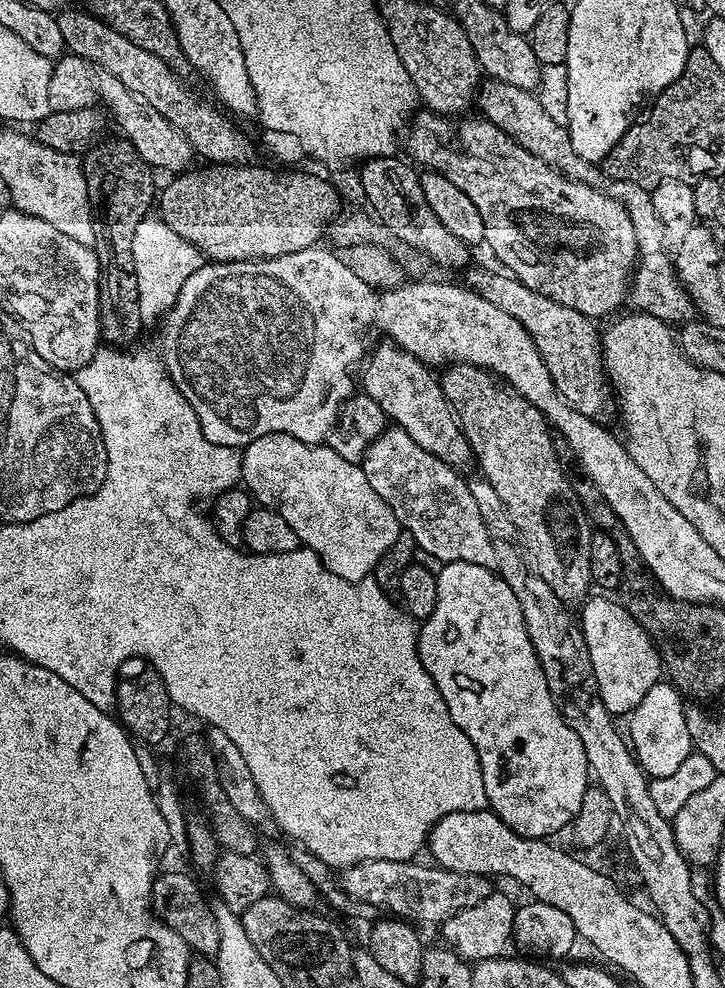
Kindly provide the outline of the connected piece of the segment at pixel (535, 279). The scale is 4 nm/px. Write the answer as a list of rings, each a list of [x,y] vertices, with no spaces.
[[[427,110],[417,111],[407,129],[411,159],[421,169],[440,172],[450,178],[450,182],[454,182],[454,186],[458,186],[458,190],[478,206],[486,248],[496,255],[501,269],[507,270],[530,290],[571,310],[578,310],[579,314],[599,318],[611,312],[619,313],[619,308],[629,299],[632,273],[638,264],[636,251],[642,248],[628,211],[610,198],[607,191],[563,176],[540,158],[534,158],[530,150],[522,150],[514,138],[488,120],[464,119],[468,118],[449,118]]]

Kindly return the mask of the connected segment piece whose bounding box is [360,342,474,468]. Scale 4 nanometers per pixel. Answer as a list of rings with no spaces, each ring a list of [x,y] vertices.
[[[391,342],[383,343],[369,353],[361,367],[363,393],[378,402],[389,421],[406,430],[422,450],[435,454],[440,461],[455,468],[470,464],[474,458],[472,448],[440,388],[439,379],[421,360]]]

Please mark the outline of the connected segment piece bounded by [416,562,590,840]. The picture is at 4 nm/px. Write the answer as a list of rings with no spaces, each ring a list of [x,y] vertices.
[[[470,562],[445,564],[441,572],[436,574],[436,585],[438,586],[438,602],[434,606],[434,614],[430,614],[430,618],[419,625],[416,637],[416,649],[420,655],[422,666],[426,670],[426,674],[430,674],[434,686],[438,686],[438,694],[442,694],[442,702],[446,702],[446,706],[450,710],[450,718],[454,718],[454,726],[458,726],[464,731],[478,754],[482,782],[488,799],[487,807],[495,812],[510,830],[527,839],[552,838],[555,832],[560,832],[563,828],[565,831],[575,820],[578,810],[582,810],[582,794],[586,794],[586,790],[590,787],[590,769],[586,750],[582,750],[582,742],[578,738],[578,734],[574,734],[574,730],[564,720],[564,715],[556,709],[554,698],[546,686],[546,674],[538,662],[538,654],[534,654],[530,634],[526,634],[522,606],[518,606],[518,598],[514,598],[514,590],[510,590],[510,586],[506,586],[504,579],[497,576],[493,569],[474,566]]]

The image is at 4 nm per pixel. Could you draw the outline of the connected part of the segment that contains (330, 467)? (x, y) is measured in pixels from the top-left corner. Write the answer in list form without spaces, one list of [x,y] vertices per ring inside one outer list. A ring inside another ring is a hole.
[[[281,432],[266,434],[262,438],[254,438],[254,442],[244,445],[242,449],[240,479],[243,487],[254,497],[255,503],[259,507],[269,508],[278,514],[282,514],[282,518],[286,518],[286,522],[290,522],[290,530],[294,530],[294,534],[298,534],[301,545],[311,552],[312,555],[318,556],[326,568],[330,569],[334,574],[338,574],[338,578],[362,580],[371,577],[373,575],[372,571],[376,568],[376,563],[395,546],[396,539],[402,536],[401,526],[394,518],[390,506],[386,502],[382,502],[382,498],[378,498],[378,494],[374,494],[374,489],[370,486],[370,482],[366,482],[366,474],[363,467],[354,462],[346,462],[346,458],[342,458],[342,454],[338,454],[333,448],[329,448],[323,443],[307,444],[290,434],[282,434]]]

